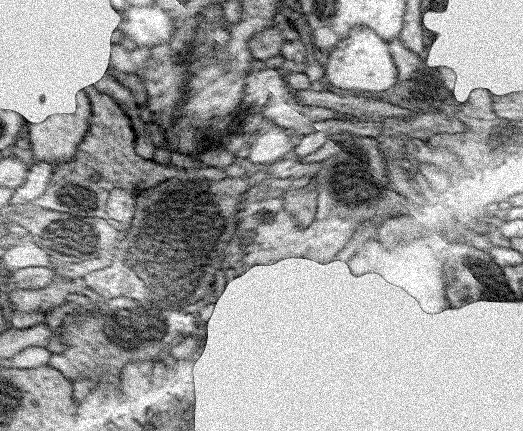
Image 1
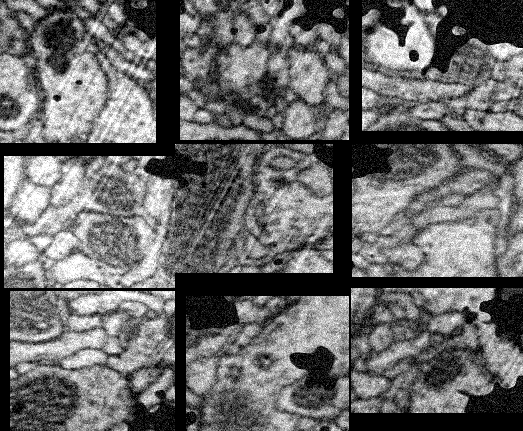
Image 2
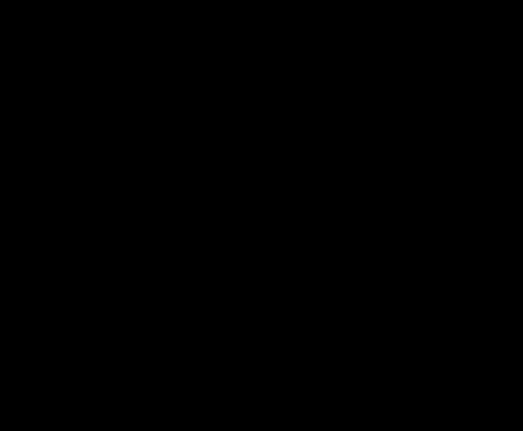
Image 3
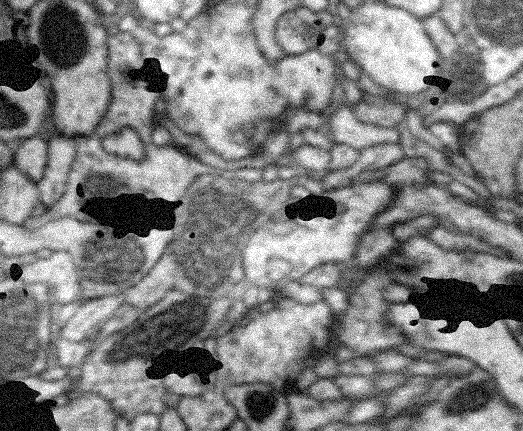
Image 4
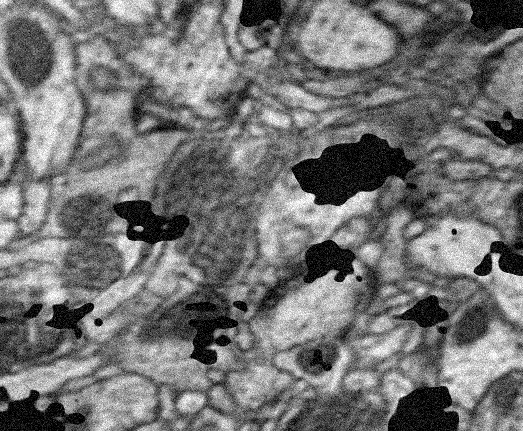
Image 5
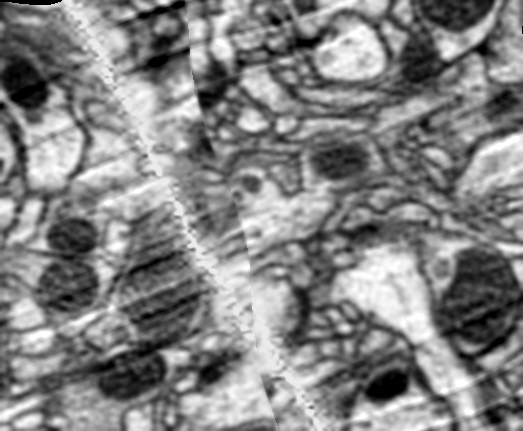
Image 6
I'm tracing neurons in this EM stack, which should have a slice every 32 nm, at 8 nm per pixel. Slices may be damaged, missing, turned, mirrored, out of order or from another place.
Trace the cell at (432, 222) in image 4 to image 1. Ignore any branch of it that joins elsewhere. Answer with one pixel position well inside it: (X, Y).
(401, 227)

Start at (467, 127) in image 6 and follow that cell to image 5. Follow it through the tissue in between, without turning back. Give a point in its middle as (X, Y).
(521, 67)

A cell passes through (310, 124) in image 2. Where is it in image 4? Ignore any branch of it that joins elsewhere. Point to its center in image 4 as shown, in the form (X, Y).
(314, 160)

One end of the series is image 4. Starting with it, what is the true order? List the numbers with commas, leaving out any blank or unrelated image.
4, 5, 6, 1, 2

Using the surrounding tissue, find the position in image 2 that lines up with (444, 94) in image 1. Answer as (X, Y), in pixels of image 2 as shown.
(491, 62)

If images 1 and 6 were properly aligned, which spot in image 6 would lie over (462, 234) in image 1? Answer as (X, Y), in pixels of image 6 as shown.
(463, 231)

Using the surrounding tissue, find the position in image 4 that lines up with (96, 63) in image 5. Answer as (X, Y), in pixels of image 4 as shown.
(124, 57)

